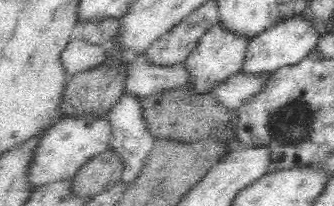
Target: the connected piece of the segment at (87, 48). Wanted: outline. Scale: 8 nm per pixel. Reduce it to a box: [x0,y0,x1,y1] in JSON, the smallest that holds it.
[62,40,104,77]

